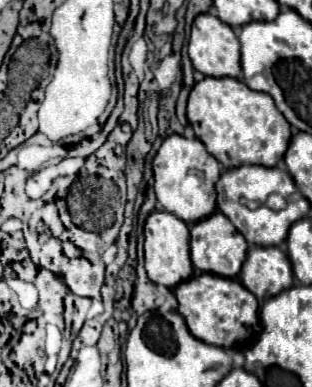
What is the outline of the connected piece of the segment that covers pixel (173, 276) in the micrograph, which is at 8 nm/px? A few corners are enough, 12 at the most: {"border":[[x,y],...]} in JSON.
{"border":[[167,211],[145,223],[145,269],[175,289],[193,275],[189,227]]}

